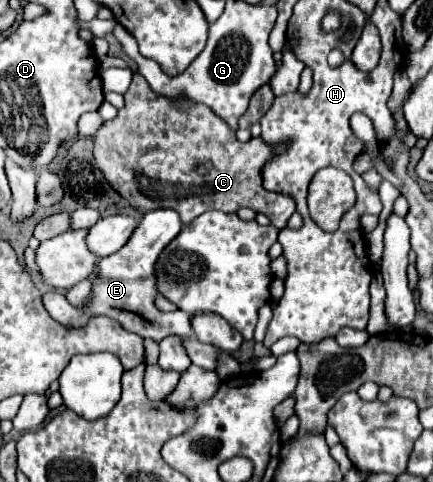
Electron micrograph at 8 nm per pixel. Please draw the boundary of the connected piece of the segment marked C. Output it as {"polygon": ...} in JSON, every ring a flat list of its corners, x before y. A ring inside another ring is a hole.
{"polygon":[[134,73,128,91,124,93,124,107,112,121,106,121,94,135,94,163,100,169,104,181,116,189,134,209,140,213,152,209,174,209,180,215,180,221,188,225,194,217,204,211,222,211,236,213,236,205,252,205,254,211,262,211,274,227,286,227,290,215,296,211,292,197,270,193,262,187,260,169,288,149,290,141,280,145,270,145,262,137,252,137,242,143,234,137,230,129,214,111,206,105,194,105,194,101,184,97,162,97,150,89,140,73]]}

